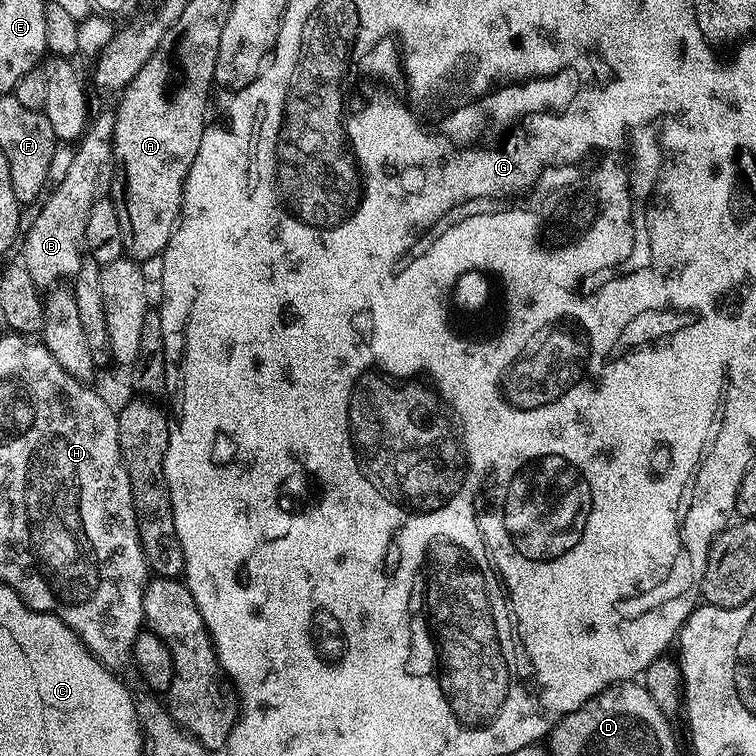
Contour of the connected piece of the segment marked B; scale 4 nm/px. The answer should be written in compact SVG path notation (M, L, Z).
M115 115L100 116L91 121L90 127L80 136L75 145L76 153L68 156L70 166L61 184L47 193L41 206L41 213L34 226L23 233L24 257L22 263L37 289L52 290L61 282L74 278L80 269L82 241L86 230L86 217L90 206L109 191L114 165L112 162L112 127Z

